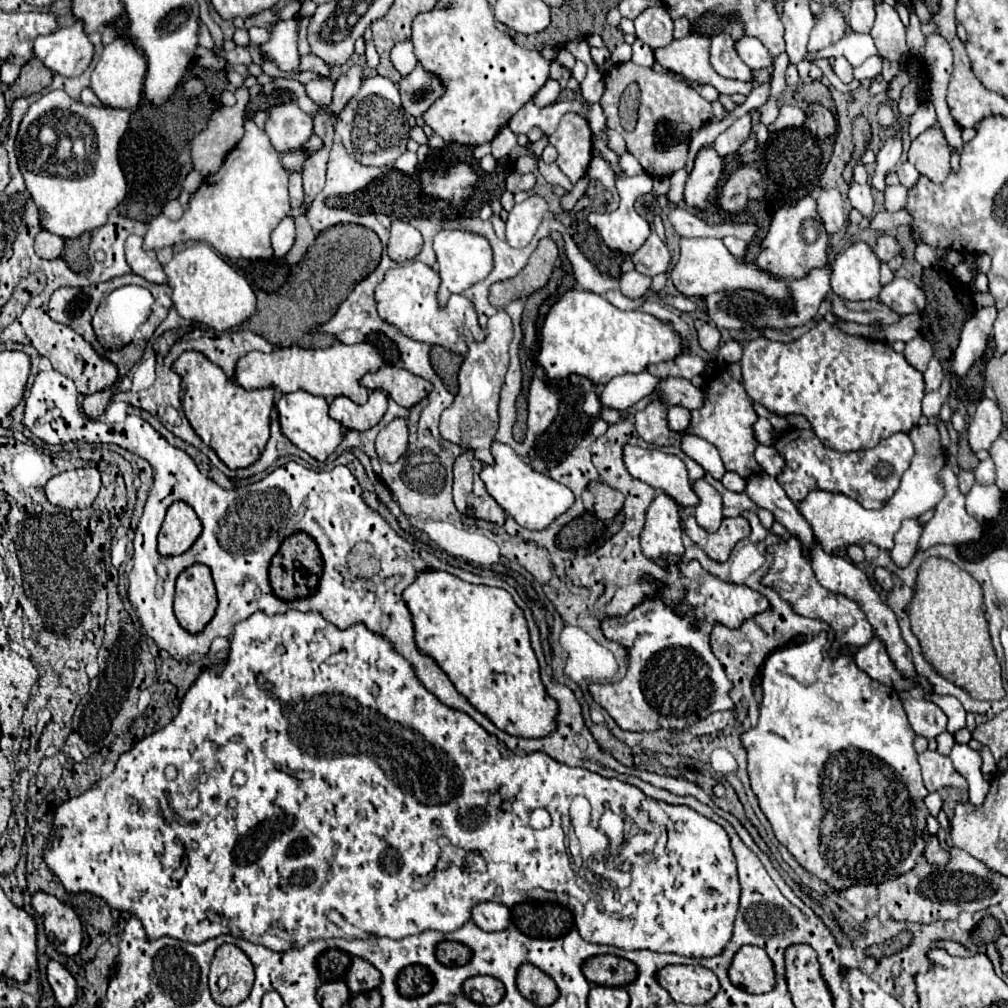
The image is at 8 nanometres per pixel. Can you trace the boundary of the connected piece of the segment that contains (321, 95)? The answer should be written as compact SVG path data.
M324 78L324 80L312 80L306 84L306 92L308 96L322 108L328 106L328 102L332 100L332 86L334 82L330 78Z

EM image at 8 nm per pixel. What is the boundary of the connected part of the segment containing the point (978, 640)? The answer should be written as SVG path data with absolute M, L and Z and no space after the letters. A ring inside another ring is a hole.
M928 558L918 570L908 616L914 636L920 640L922 656L942 678L964 688L974 700L1004 698L1000 664L982 610L982 588L966 570L942 558Z

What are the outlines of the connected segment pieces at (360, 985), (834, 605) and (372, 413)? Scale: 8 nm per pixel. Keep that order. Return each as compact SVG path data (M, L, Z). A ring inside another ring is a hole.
M354 956L346 970L344 982L352 994L360 994L364 990L374 990L380 984L380 972L370 962Z
M794 536L788 540L782 540L774 546L768 546L766 552L772 554L774 562L772 562L768 574L762 578L762 584L774 588L780 594L780 598L792 606L792 610L796 614L806 616L806 618L818 618L818 620L830 624L838 642L840 642L840 634L844 632L844 646L848 646L850 652L856 652L860 646L868 644L874 636L864 610L860 608L860 604L856 600L850 600L844 594L836 594L836 592L820 586L820 582L816 582L810 562L802 556L800 548L802 548L802 544Z
M374 390L368 398L366 404L358 406L354 404L350 398L346 396L338 396L332 404L330 404L330 416L340 422L344 428L348 430L370 430L372 426L376 426L382 416L386 412L386 394L380 390Z

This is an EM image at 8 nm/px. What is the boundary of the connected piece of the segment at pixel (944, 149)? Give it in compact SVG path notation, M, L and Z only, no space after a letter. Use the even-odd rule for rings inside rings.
M932 126L922 132L908 150L908 162L926 178L940 184L950 174L950 148L940 130Z

